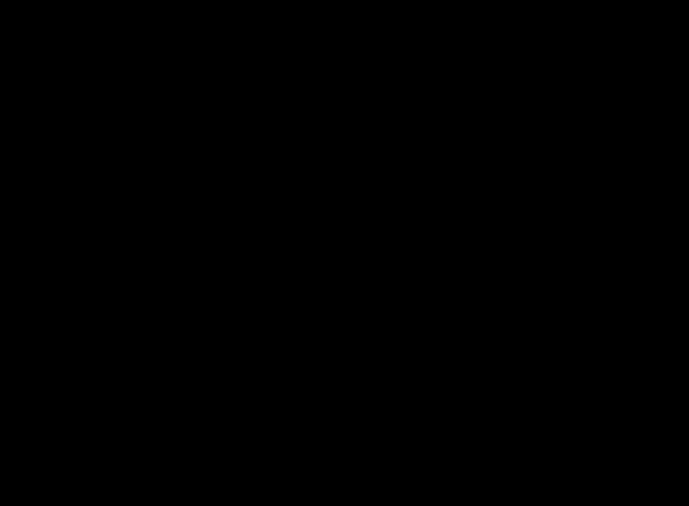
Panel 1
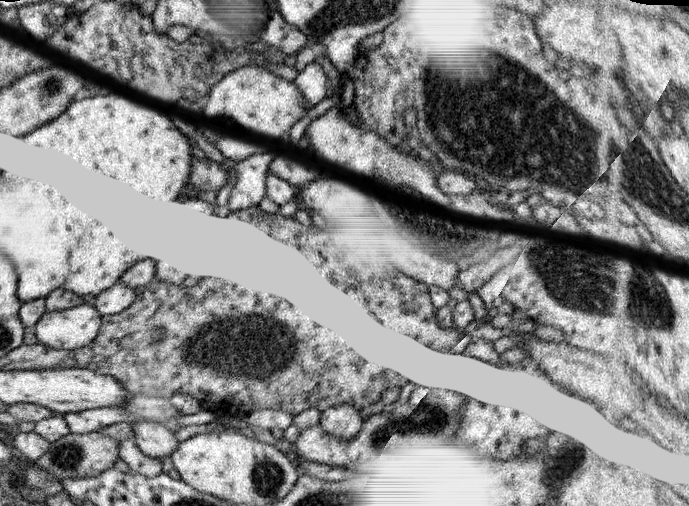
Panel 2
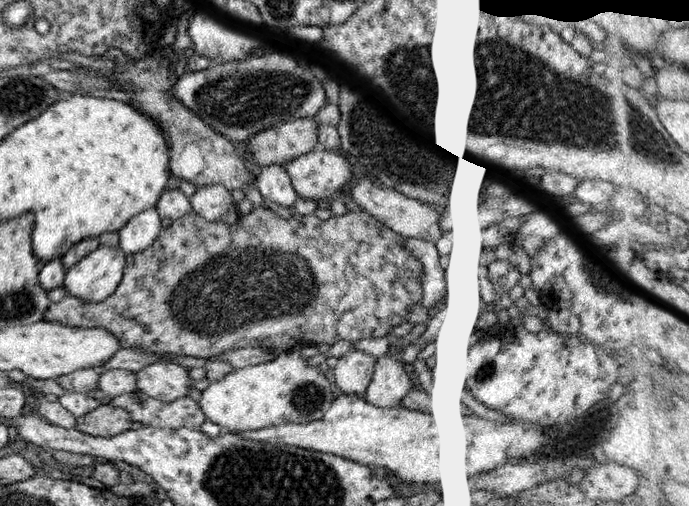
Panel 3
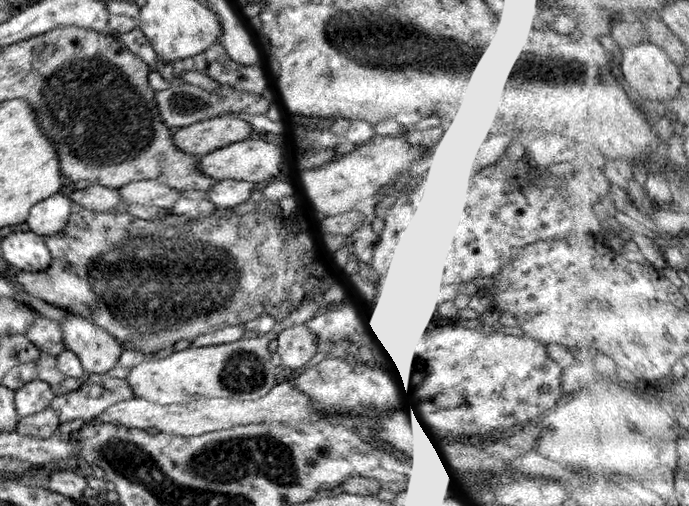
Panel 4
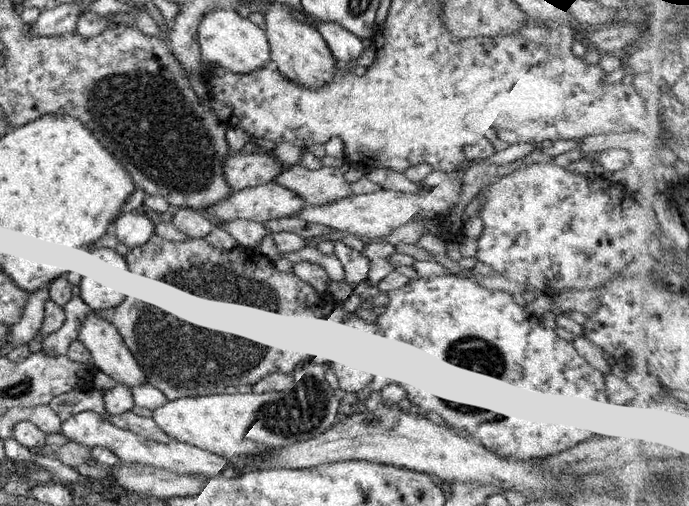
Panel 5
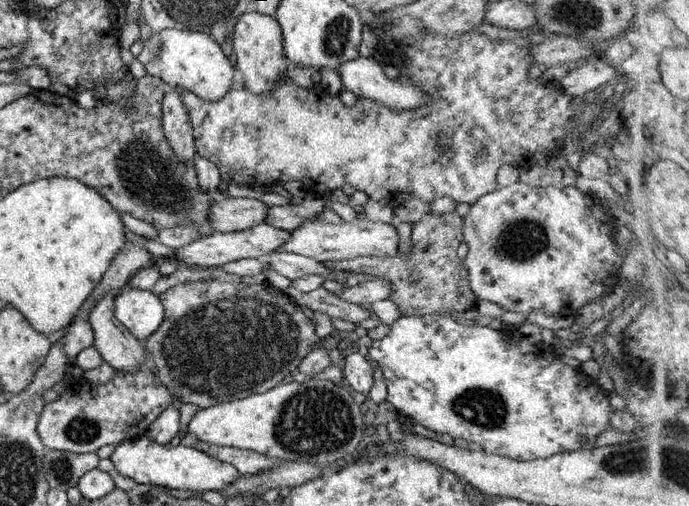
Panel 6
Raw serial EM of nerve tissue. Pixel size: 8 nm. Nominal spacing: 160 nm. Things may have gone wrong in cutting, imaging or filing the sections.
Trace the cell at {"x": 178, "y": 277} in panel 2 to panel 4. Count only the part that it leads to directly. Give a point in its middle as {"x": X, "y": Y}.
{"x": 135, "y": 193}

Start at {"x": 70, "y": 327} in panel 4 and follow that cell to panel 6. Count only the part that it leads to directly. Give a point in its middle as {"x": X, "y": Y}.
{"x": 124, "y": 353}

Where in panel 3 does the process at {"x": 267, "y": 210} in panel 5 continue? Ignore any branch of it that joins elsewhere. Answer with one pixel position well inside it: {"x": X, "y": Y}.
{"x": 322, "y": 173}

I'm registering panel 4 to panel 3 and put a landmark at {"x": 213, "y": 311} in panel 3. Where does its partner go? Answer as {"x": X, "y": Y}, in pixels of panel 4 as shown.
{"x": 159, "y": 296}

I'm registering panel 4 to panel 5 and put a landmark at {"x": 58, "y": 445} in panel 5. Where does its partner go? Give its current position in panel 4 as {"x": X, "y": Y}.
{"x": 1, "y": 426}

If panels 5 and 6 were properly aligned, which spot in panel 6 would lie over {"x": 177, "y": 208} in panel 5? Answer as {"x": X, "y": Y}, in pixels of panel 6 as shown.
{"x": 199, "y": 251}

